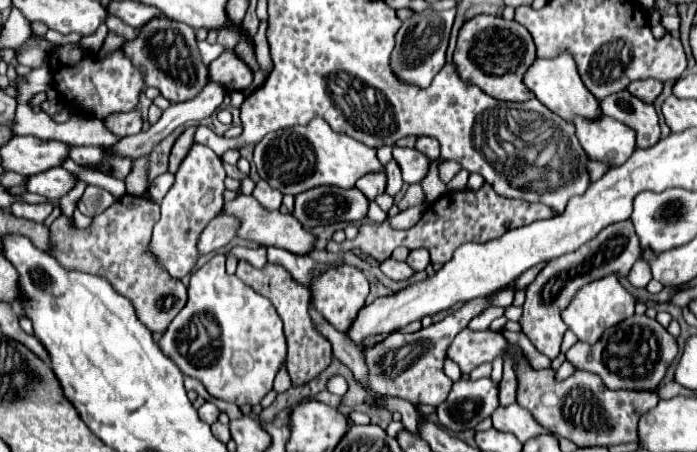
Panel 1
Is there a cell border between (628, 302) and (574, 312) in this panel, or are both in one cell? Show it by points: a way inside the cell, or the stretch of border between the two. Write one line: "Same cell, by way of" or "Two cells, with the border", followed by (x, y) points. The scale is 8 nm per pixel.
Same cell, by way of (600, 310)

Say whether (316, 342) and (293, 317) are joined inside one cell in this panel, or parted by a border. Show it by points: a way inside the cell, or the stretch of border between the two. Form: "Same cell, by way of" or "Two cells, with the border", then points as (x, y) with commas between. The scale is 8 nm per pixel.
Same cell, by way of (307, 328)

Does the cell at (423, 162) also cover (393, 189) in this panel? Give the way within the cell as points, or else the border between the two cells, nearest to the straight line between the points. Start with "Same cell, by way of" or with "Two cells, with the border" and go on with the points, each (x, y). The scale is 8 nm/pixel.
Two cells, with the border (394, 159), (396, 159), (398, 161), (398, 164), (400, 165), (402, 178), (405, 183)

